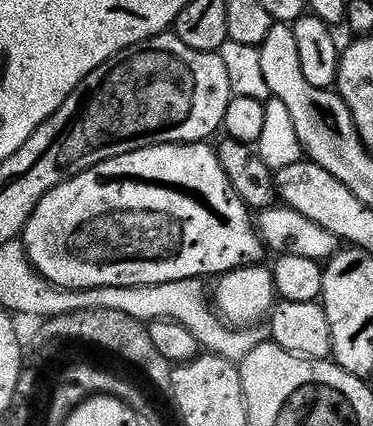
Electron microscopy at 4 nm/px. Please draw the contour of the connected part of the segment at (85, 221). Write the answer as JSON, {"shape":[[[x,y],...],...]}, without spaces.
{"shape":[[[183,141],[182,143],[158,143],[147,145],[134,151],[126,151],[122,155],[114,155],[110,159],[102,159],[80,173],[75,173],[70,179],[58,183],[42,199],[38,199],[38,207],[24,224],[22,234],[24,250],[28,261],[44,278],[63,289],[89,289],[90,287],[130,287],[131,285],[157,285],[170,283],[178,279],[195,277],[197,279],[212,279],[222,273],[229,273],[239,265],[255,265],[265,256],[263,241],[256,234],[253,214],[248,205],[239,197],[231,186],[222,163],[219,162],[217,150],[211,144],[202,141]]]}

